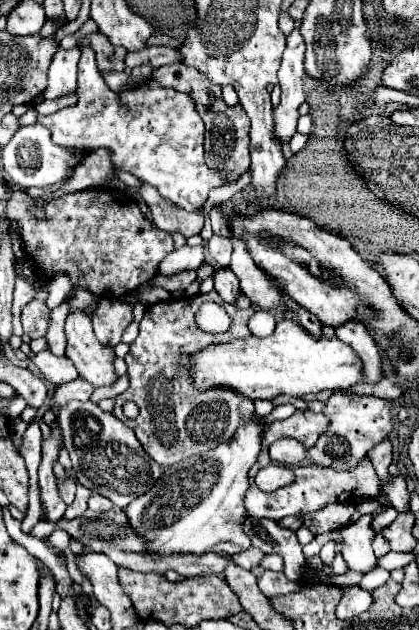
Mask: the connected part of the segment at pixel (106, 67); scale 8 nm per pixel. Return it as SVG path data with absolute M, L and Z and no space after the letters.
M102 33L84 37L80 47L92 47L96 51L96 63L98 63L98 71L102 75L106 75L110 71L124 71L126 49L114 47L110 41L106 41L106 37L102 37Z

